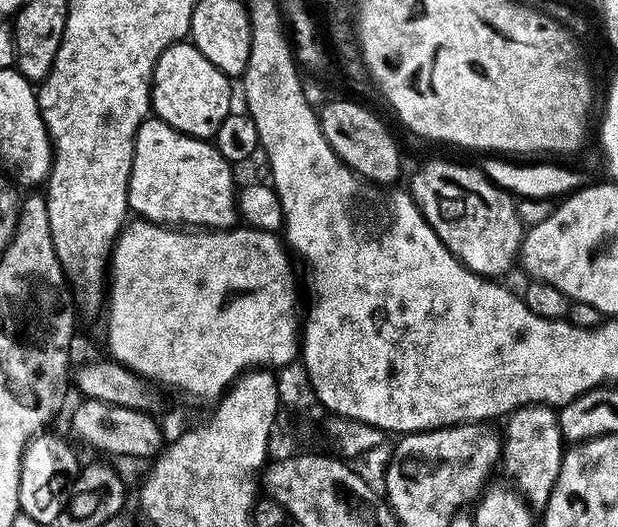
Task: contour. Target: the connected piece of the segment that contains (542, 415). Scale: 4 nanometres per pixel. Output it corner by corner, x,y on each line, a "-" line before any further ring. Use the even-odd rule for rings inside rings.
537,404
519,406
507,415
502,426
502,470
509,474
511,485
519,490
524,501
533,511
543,511
544,505
550,500
550,492
554,492
554,480
558,480
558,472
562,468
566,443
560,431
560,415
551,406

